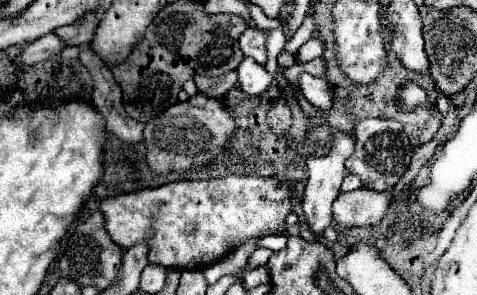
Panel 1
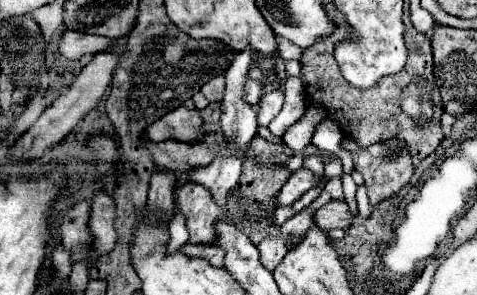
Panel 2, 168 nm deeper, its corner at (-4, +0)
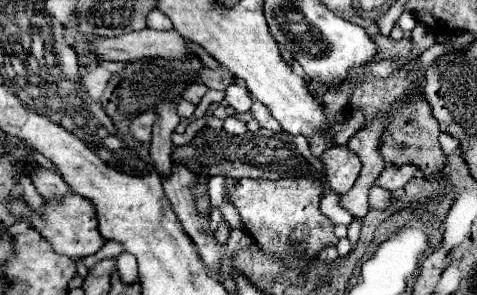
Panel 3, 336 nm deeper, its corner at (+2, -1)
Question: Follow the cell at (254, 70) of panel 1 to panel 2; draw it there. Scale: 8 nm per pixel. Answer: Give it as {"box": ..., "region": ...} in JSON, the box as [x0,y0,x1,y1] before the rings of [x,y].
{"box":[242,80,262,106],"region":[[[248,80],[244,84],[244,96],[242,96],[242,100],[246,104],[254,106],[254,104],[260,102],[260,98],[262,98],[262,84],[258,80]]]}

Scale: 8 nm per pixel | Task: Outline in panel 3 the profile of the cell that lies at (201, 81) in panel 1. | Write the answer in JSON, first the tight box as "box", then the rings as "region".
{"box":[184,83,208,105],"region":[[[194,83],[194,85],[188,87],[188,91],[184,93],[184,99],[188,99],[188,101],[194,103],[194,105],[198,105],[198,103],[202,101],[202,97],[204,97],[206,91],[208,91],[206,85],[202,85],[202,83]]]}

